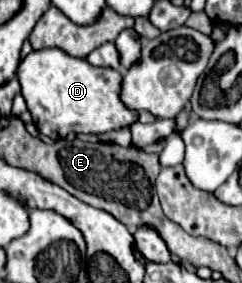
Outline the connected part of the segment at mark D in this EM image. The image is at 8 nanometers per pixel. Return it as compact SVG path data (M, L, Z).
M59 48L31 52L19 64L17 78L37 130L51 140L65 138L69 132L103 134L131 128L139 120L139 112L127 108L119 98L123 78L117 70L91 66L87 60L73 58Z

